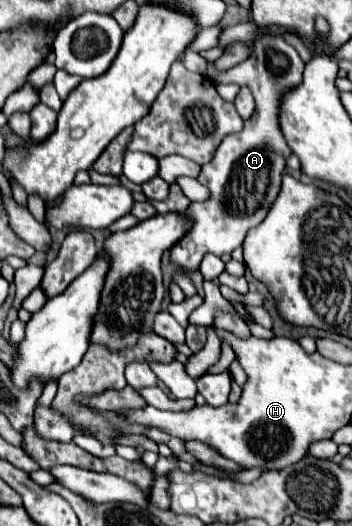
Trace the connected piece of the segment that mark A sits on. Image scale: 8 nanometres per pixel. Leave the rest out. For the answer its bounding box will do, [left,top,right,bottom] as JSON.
[171,36,305,272]

